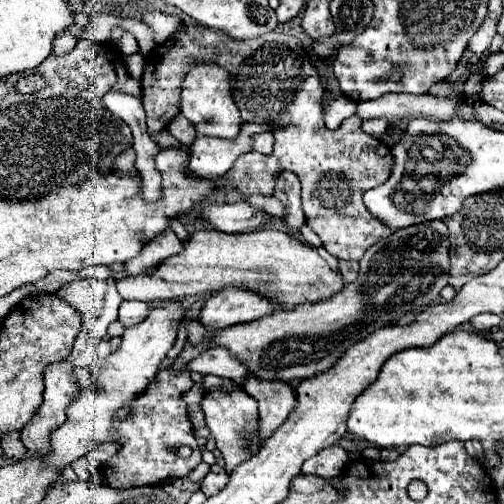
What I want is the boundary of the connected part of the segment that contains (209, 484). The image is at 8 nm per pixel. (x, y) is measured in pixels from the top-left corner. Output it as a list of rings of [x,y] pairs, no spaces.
[[[213,465],[211,471],[207,473],[207,477],[201,481],[201,483],[203,483],[203,485],[201,485],[201,491],[203,491],[207,497],[217,495],[217,493],[225,487],[227,479],[229,479],[229,477],[227,477],[225,469],[223,469],[221,465]]]

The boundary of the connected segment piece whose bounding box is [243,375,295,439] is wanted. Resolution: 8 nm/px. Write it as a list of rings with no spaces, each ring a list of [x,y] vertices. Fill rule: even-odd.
[[[247,375],[243,389],[259,403],[259,439],[271,437],[295,407],[295,387],[291,383],[273,383]]]

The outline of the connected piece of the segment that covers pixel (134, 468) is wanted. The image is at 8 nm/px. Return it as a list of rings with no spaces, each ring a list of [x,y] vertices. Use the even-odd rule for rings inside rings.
[[[185,345],[175,363],[169,369],[163,369],[157,379],[147,387],[147,391],[133,401],[129,417],[125,417],[119,423],[119,437],[121,437],[121,449],[117,455],[111,457],[107,467],[111,469],[115,481],[113,487],[129,489],[139,485],[155,485],[163,479],[171,477],[187,477],[199,463],[201,463],[201,449],[193,435],[193,425],[189,423],[186,405],[181,397],[193,387],[191,373],[187,371],[187,363],[195,359],[199,353],[205,351],[205,345]],[[185,443],[193,447],[193,455],[187,459],[177,457],[169,451],[171,445]]]

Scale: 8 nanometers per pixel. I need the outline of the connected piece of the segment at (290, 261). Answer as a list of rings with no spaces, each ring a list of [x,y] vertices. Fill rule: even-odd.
[[[207,229],[207,231],[197,231],[193,237],[189,237],[189,241],[183,245],[183,251],[179,255],[165,259],[157,269],[153,269],[151,275],[125,277],[117,281],[117,287],[123,299],[137,299],[137,301],[149,301],[149,303],[159,301],[159,299],[181,299],[185,295],[219,291],[225,287],[241,287],[241,289],[259,293],[263,297],[269,297],[269,301],[289,311],[289,307],[297,307],[301,303],[319,303],[333,297],[337,291],[341,291],[341,287],[345,287],[345,281],[339,273],[327,267],[327,263],[317,255],[315,249],[303,247],[289,233],[283,233],[277,229],[257,229],[251,233],[229,235],[215,229]]]

